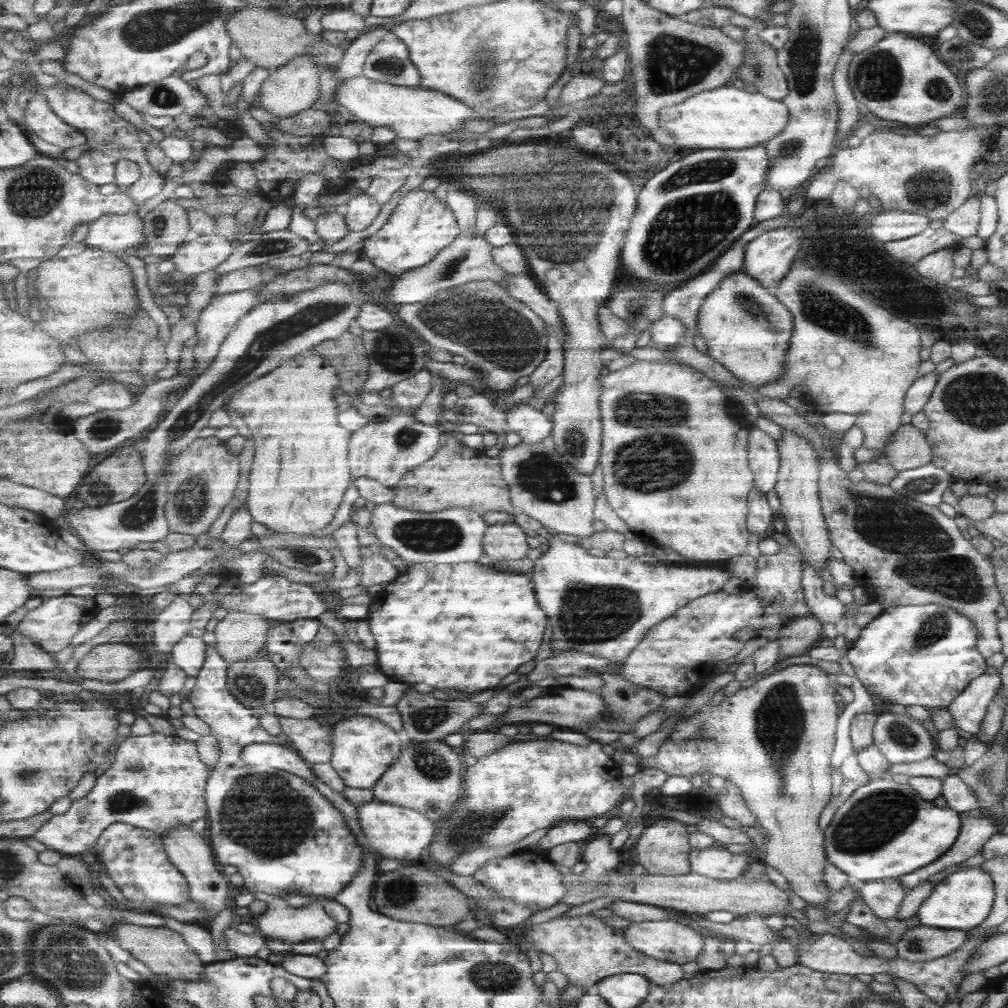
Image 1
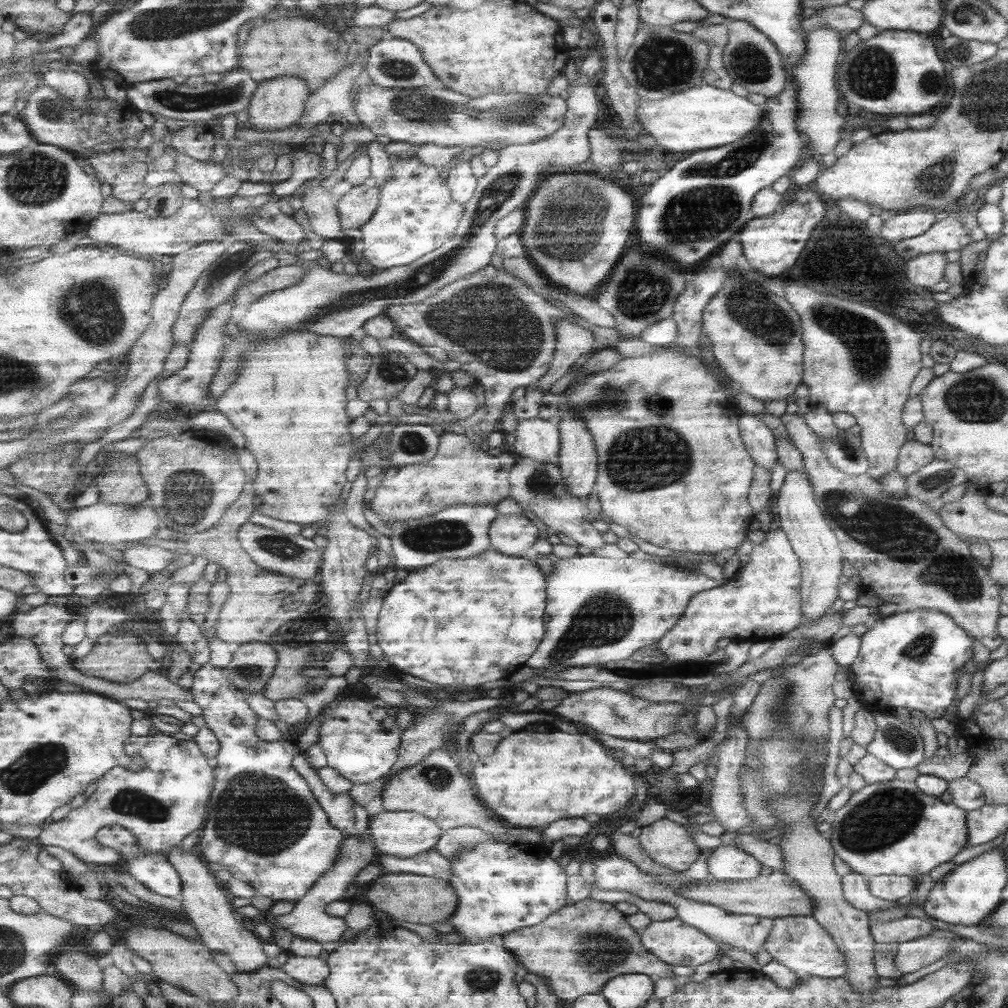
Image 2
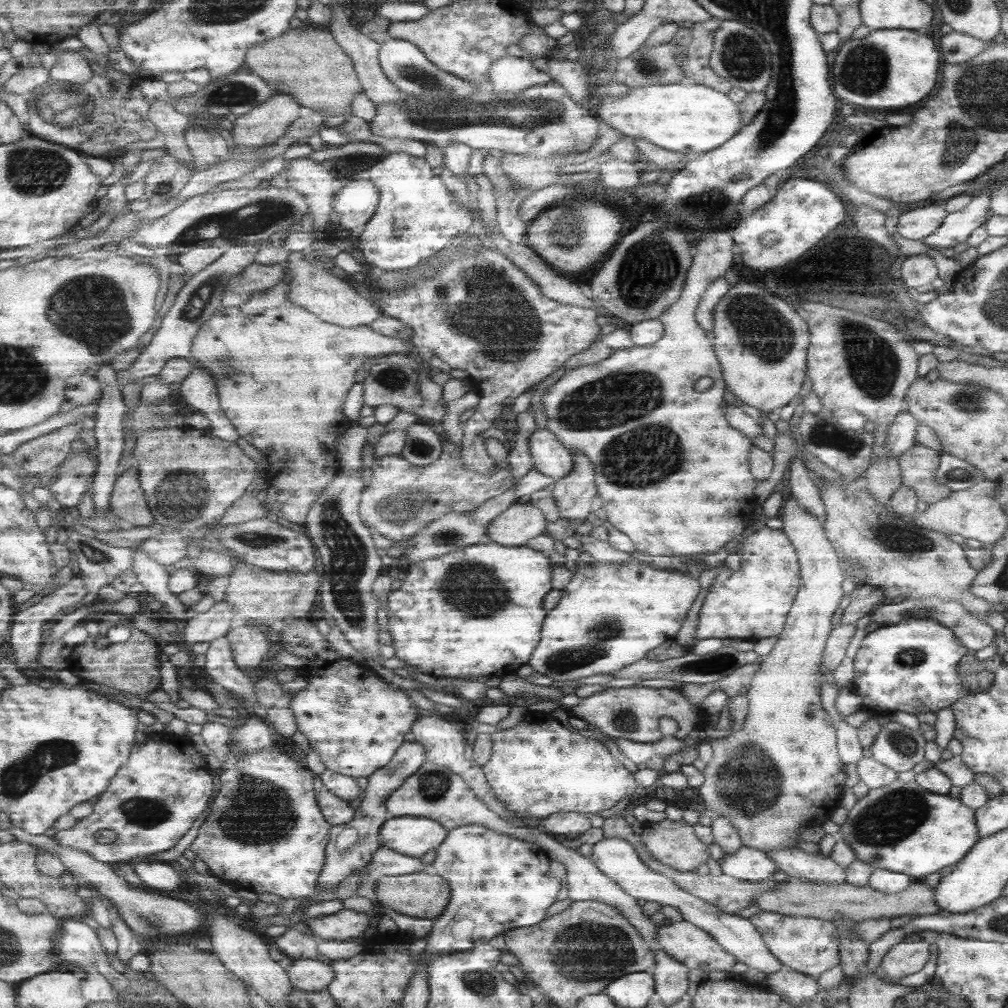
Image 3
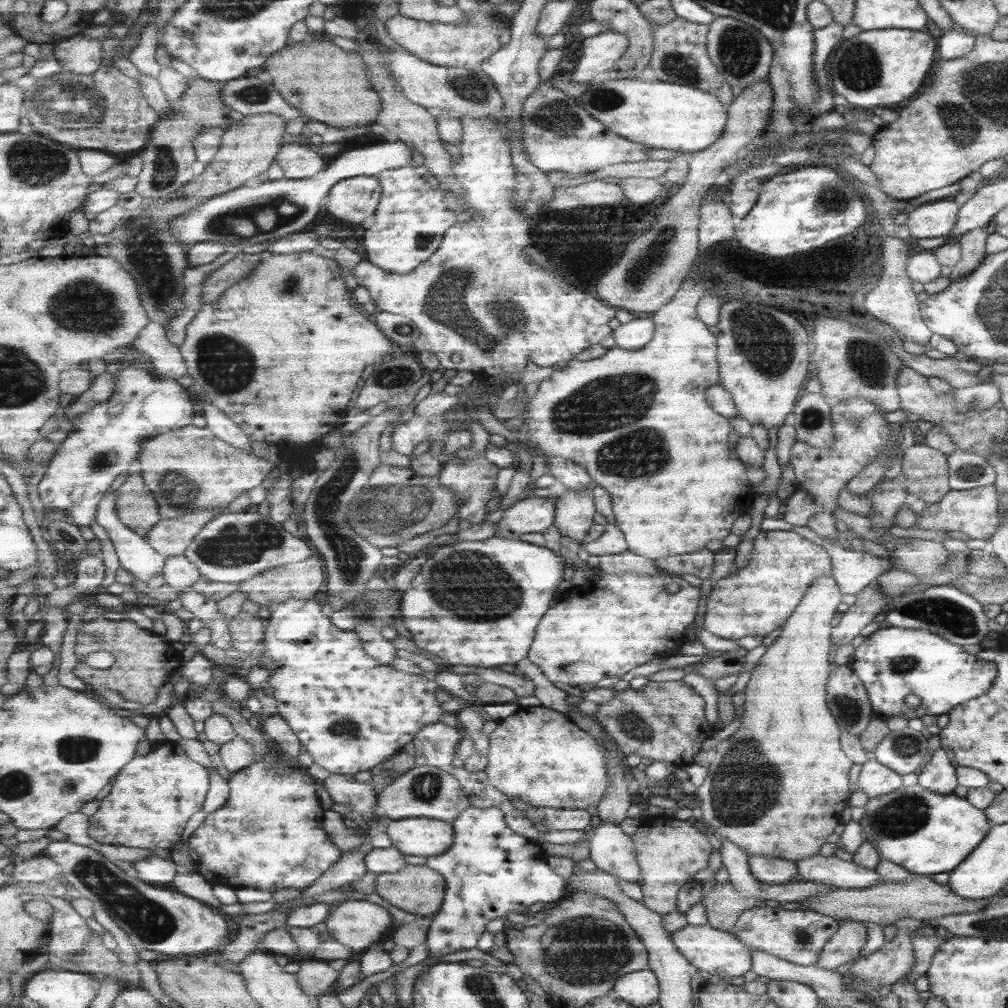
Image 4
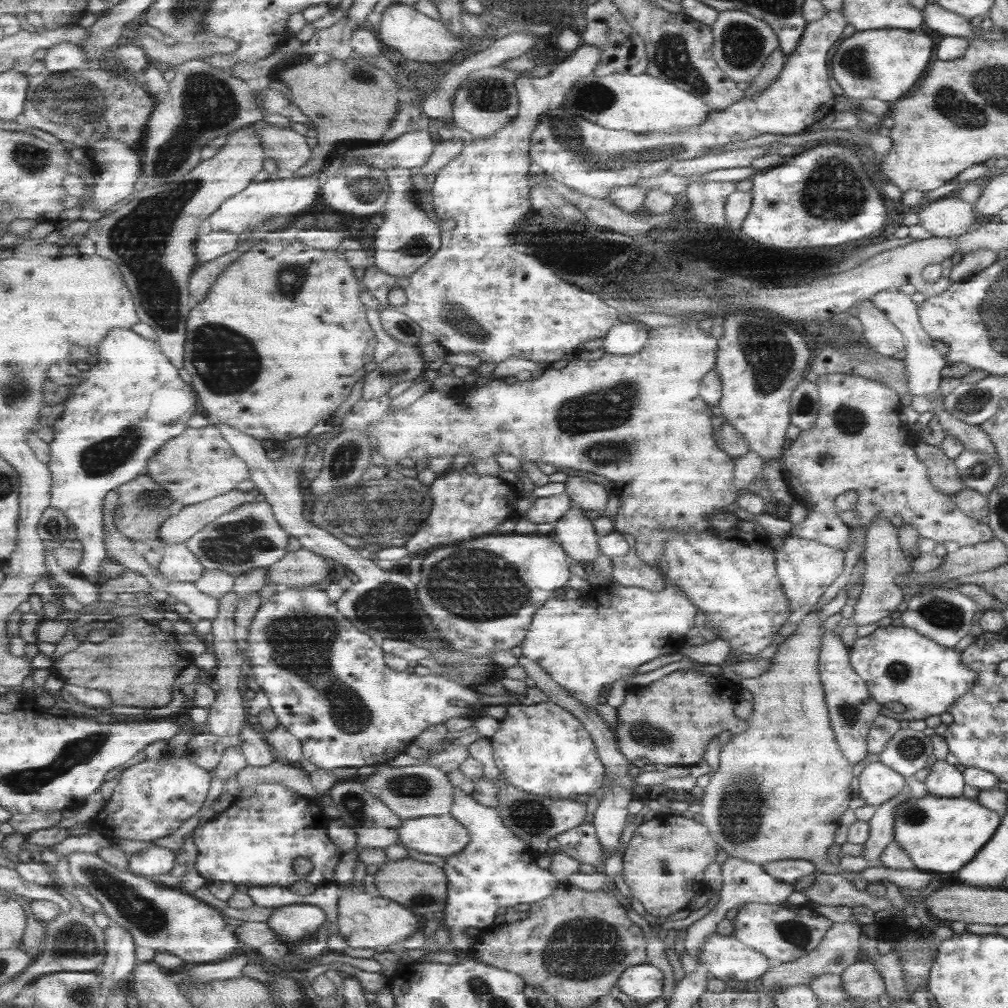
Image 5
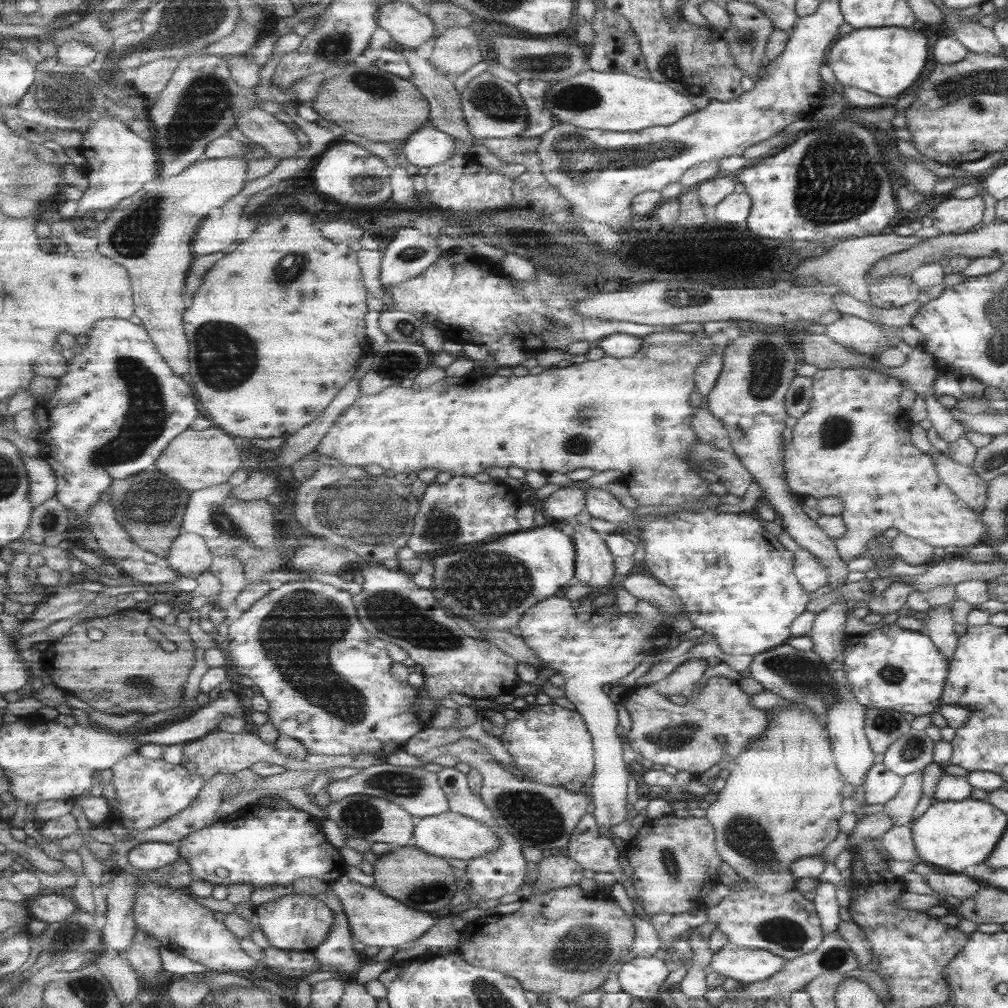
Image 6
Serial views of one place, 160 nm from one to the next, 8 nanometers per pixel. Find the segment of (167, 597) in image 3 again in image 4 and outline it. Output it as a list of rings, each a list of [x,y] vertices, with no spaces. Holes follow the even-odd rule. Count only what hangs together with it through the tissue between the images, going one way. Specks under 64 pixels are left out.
[[[110,489],[105,493],[97,509],[96,522],[107,532],[118,555],[120,566],[130,573],[132,579],[150,584],[159,583],[167,557],[156,551],[145,536],[137,534],[137,532],[121,522],[116,509],[116,495],[116,491],[111,492]]]

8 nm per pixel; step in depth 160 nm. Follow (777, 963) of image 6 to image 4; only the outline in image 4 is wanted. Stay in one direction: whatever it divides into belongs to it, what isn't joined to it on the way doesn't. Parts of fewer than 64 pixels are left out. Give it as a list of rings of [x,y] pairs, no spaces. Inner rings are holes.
[[[687,924],[683,928],[672,933],[672,941],[677,948],[689,959],[693,967],[715,974],[721,979],[737,978],[749,972],[752,968],[752,954],[733,932],[717,930],[709,924],[703,926],[691,926]]]

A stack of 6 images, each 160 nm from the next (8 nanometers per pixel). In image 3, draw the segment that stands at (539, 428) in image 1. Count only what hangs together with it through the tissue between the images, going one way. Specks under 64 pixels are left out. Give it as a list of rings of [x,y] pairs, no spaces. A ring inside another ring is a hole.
[[[548,427],[536,430],[530,438],[534,470],[556,481],[574,471],[575,457]]]

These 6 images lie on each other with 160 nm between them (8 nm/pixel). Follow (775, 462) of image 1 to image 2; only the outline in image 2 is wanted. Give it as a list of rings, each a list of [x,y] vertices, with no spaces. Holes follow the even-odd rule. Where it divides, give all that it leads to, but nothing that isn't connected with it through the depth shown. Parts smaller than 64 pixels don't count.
[[[741,413],[741,438],[745,438],[744,449],[754,462],[771,472],[776,460],[775,435],[751,413]]]

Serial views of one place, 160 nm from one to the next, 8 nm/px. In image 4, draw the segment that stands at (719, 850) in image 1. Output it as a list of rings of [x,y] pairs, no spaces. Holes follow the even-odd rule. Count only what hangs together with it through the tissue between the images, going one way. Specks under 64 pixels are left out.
[[[749,855],[747,870],[763,885],[789,883],[797,876],[795,863],[769,856]]]

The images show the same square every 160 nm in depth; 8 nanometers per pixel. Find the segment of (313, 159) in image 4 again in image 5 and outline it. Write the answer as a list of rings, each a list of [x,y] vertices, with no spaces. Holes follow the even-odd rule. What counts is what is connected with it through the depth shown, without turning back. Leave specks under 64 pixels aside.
[[[262,122],[259,139],[265,147],[266,156],[275,161],[281,178],[291,178],[299,168],[311,160],[314,143],[291,128],[277,128]]]

